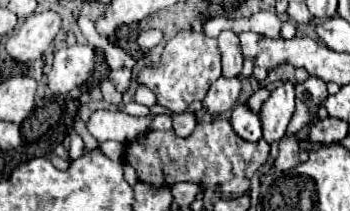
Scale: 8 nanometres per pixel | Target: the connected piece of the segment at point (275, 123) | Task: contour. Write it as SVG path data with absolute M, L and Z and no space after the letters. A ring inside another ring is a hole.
M284 81L272 91L270 99L264 103L260 113L264 139L268 143L284 137L292 113L294 113L294 83Z

